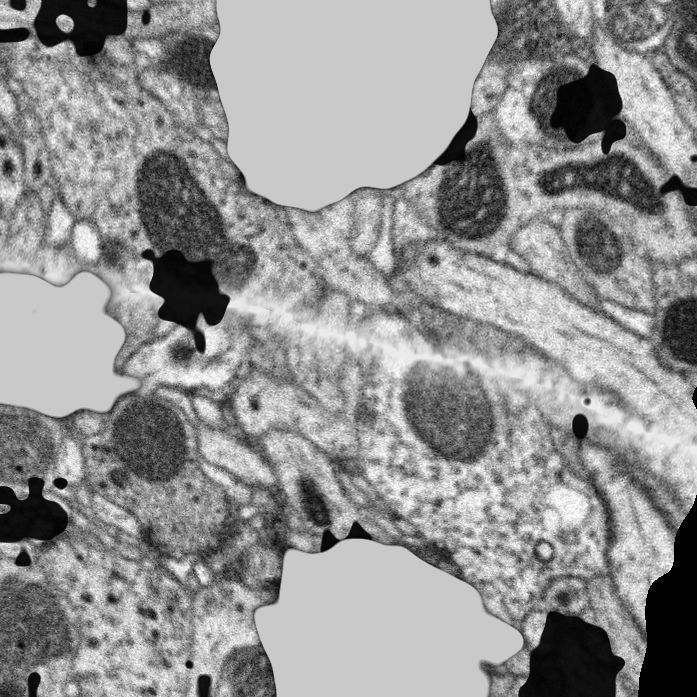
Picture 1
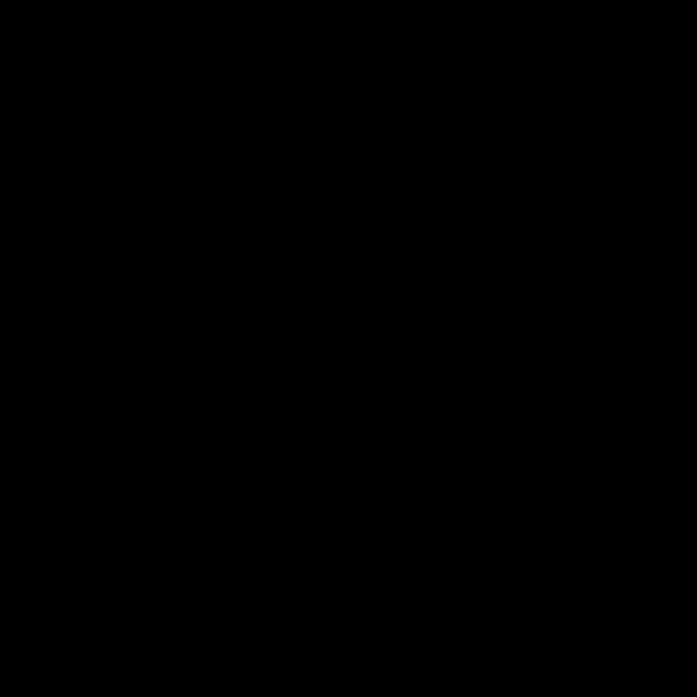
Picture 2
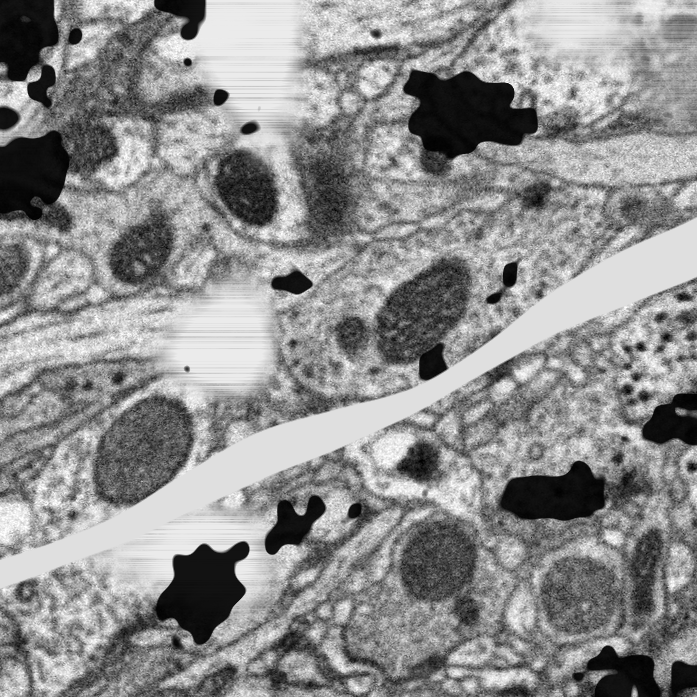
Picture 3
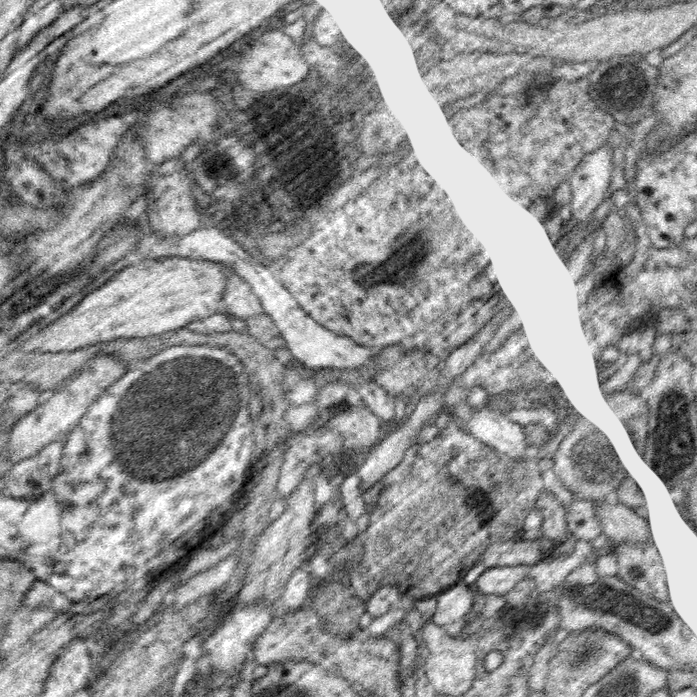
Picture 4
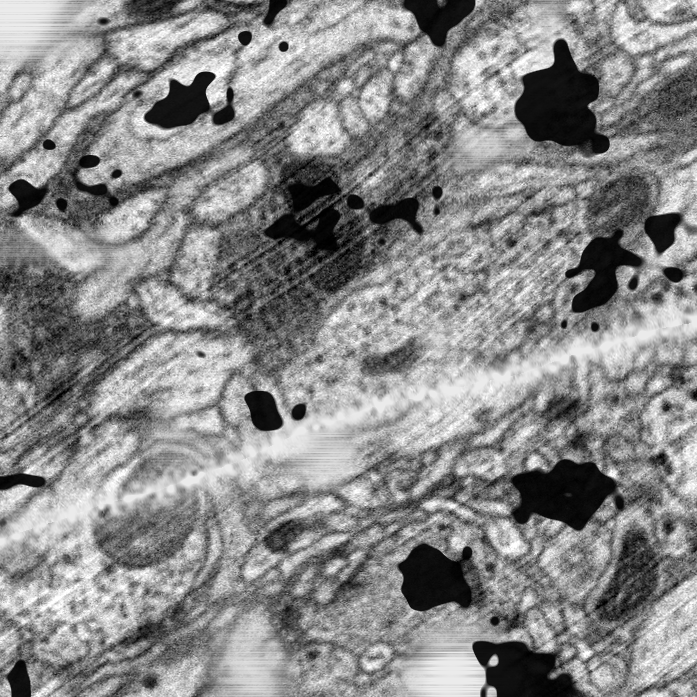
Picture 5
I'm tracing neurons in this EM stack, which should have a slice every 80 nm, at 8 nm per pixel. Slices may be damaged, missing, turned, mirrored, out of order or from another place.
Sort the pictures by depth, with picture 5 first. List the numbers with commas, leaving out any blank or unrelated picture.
5, 4, 3, 1

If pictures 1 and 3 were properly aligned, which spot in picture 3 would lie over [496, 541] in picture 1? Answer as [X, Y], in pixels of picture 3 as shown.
[76, 600]

